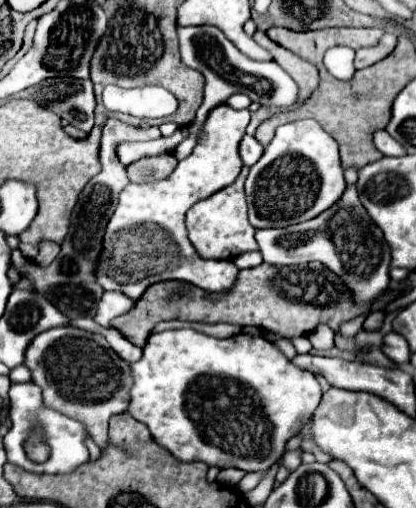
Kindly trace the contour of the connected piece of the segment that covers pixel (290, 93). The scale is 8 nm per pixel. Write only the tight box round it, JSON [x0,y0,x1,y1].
[178,26,298,106]

